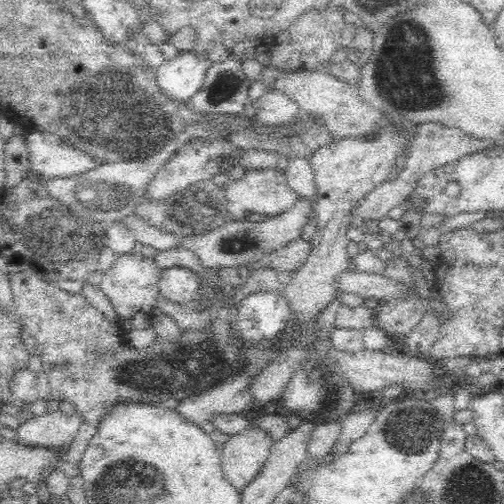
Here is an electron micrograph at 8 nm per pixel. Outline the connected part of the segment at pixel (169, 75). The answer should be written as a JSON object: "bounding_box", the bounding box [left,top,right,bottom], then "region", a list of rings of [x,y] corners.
{"bounding_box":[155,50,211,101],"region":[[[195,50],[178,52],[176,58],[164,61],[155,69],[158,85],[168,97],[190,101],[202,88],[211,61],[201,58]]]}

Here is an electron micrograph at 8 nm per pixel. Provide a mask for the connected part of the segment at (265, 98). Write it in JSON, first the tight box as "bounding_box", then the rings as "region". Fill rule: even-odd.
{"bounding_box":[253,88,300,126],"region":[[[272,88],[267,89],[253,107],[256,120],[266,126],[280,126],[300,112],[299,106],[286,93]]]}

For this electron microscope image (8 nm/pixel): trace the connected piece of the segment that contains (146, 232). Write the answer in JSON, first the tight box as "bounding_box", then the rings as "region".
{"bounding_box":[122,216,185,252],"region":[[[128,216],[122,219],[136,236],[137,243],[154,248],[157,252],[180,249],[185,244],[185,238],[180,234],[164,232],[154,226],[146,224],[137,216]]]}

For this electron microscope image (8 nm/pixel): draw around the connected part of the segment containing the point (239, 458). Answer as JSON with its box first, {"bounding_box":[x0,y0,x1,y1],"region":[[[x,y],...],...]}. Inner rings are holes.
{"bounding_box":[221,426,273,490],"region":[[[249,426],[221,446],[221,471],[228,482],[244,490],[266,462],[273,440],[261,428]]]}

